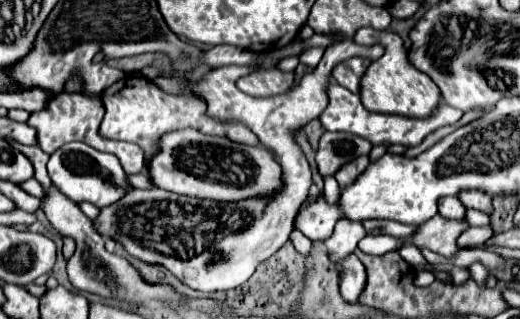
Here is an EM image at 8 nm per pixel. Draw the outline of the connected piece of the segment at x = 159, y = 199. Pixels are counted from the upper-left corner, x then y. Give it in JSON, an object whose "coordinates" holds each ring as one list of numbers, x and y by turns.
{"coordinates":[[351,33,333,47,325,49,317,69,303,75,293,91,283,95,257,99,241,93,235,87,235,77,229,67,213,69,203,81,193,83,191,89,205,97,207,111,219,121,241,121,251,127,259,141,269,147,283,167,285,191,273,199,273,203,261,203,261,199,247,199,241,203,217,203,207,199,193,199,163,189,133,189,125,199,113,203,113,207,101,209,101,215,93,221,103,237,113,237,137,259,147,263,159,263,175,273,191,289,213,293,243,285,255,271,255,267,273,255,281,247,293,229,293,221,301,203,309,195,311,169,305,155,295,145,291,133,311,119,319,117,327,107,327,87,335,65,351,57,365,57,375,61,383,55,381,45,359,47,351,41]]}

